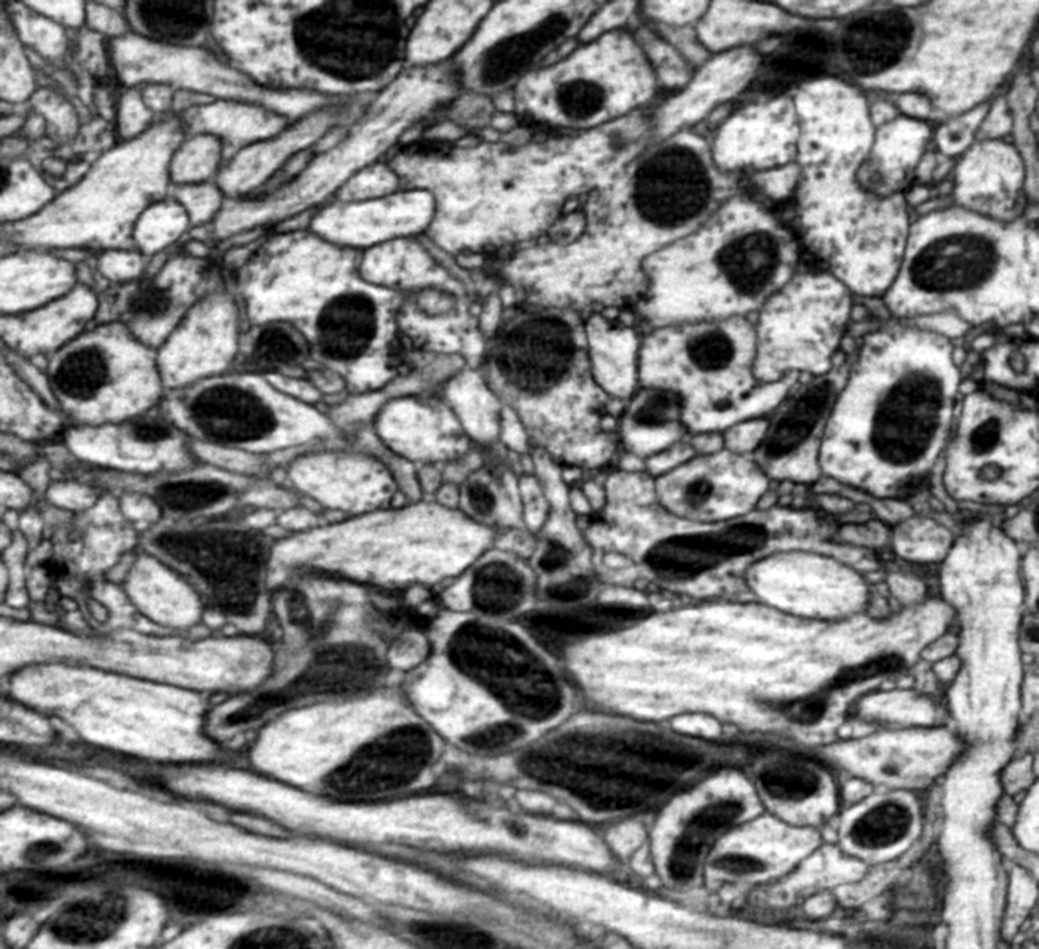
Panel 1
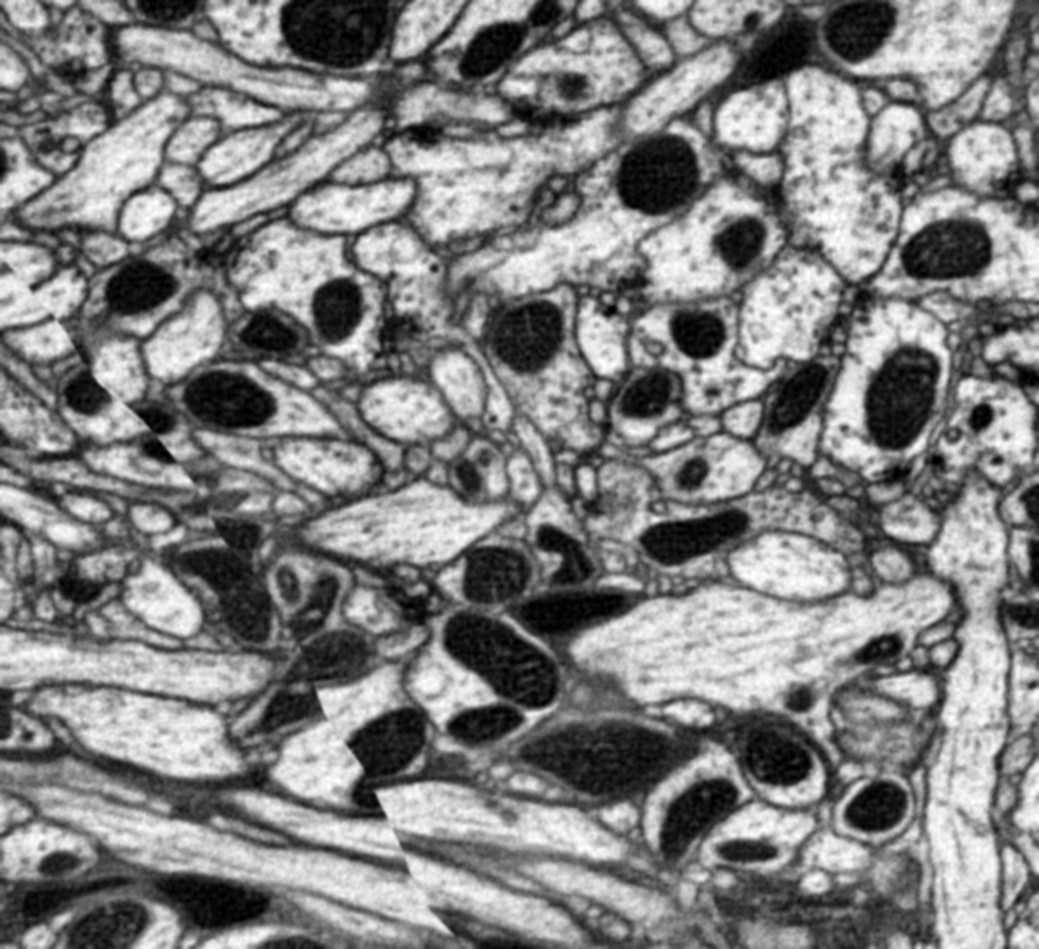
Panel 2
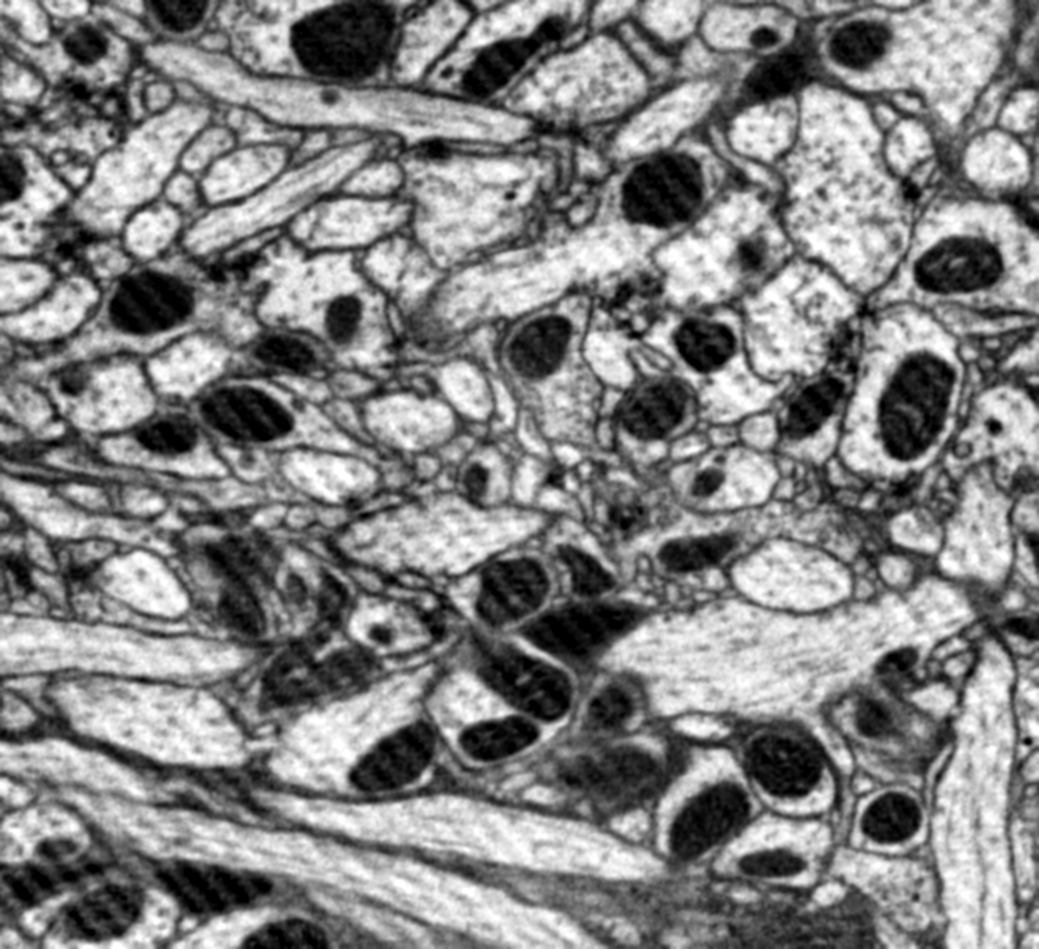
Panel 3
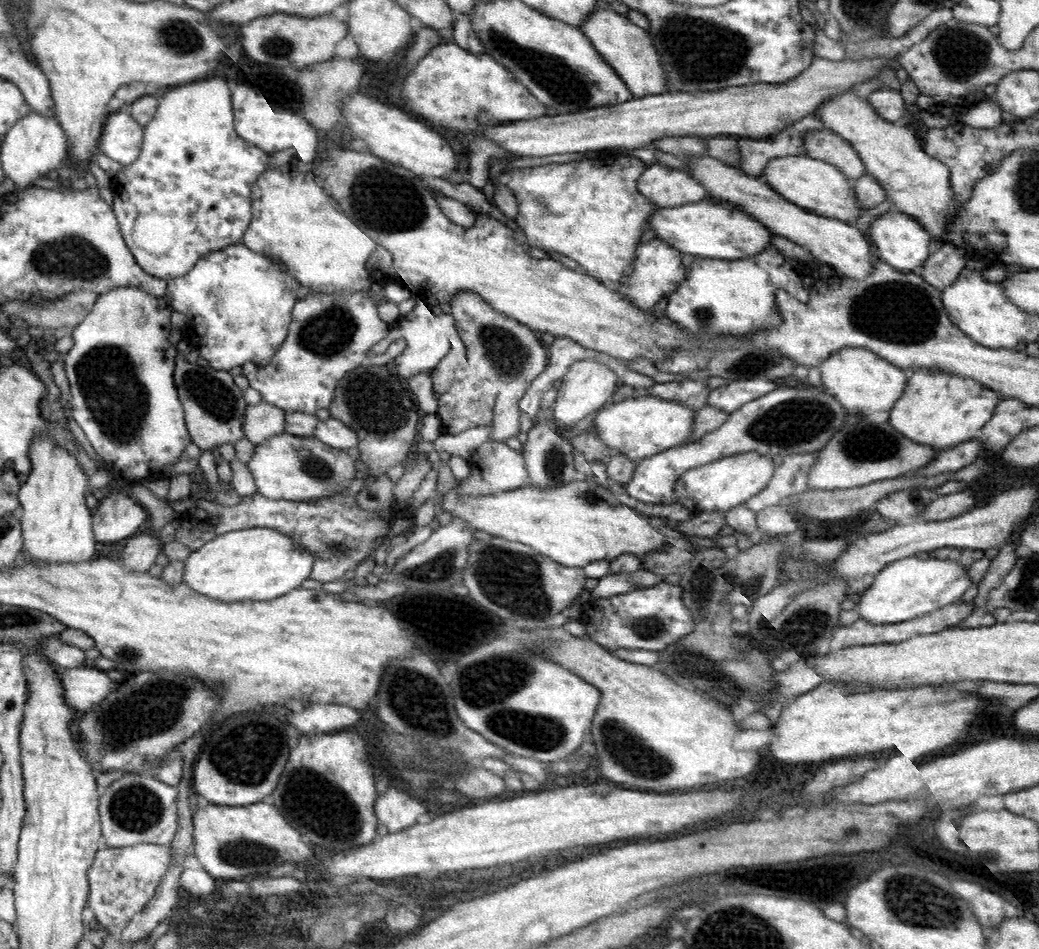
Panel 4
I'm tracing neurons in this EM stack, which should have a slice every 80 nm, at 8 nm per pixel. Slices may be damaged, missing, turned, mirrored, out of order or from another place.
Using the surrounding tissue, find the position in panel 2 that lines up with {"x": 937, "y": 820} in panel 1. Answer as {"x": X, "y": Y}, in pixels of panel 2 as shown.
{"x": 927, "y": 806}

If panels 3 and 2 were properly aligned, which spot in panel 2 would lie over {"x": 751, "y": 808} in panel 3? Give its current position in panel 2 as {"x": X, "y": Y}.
{"x": 741, "y": 794}

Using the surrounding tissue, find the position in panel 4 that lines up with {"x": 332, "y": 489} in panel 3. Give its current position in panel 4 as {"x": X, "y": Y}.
{"x": 714, "y": 497}

